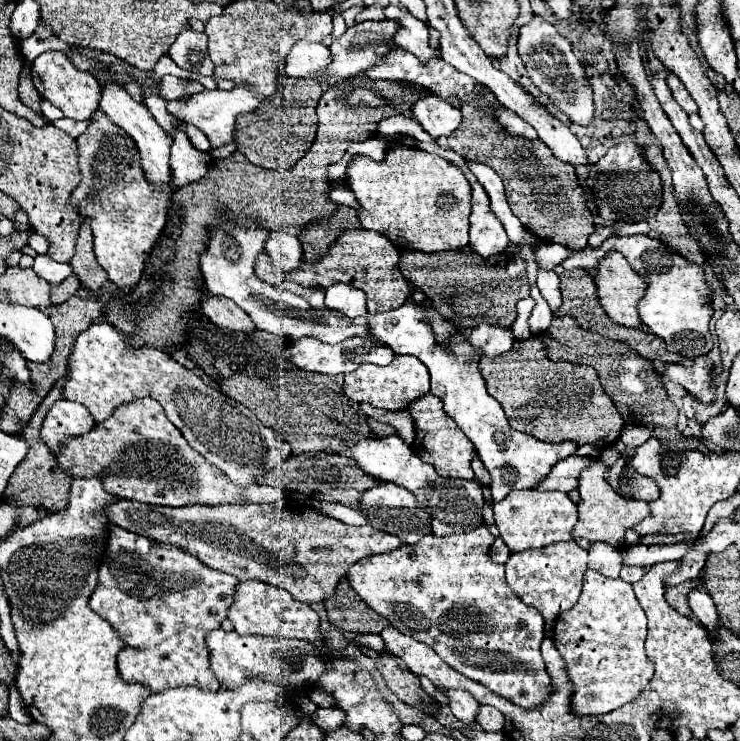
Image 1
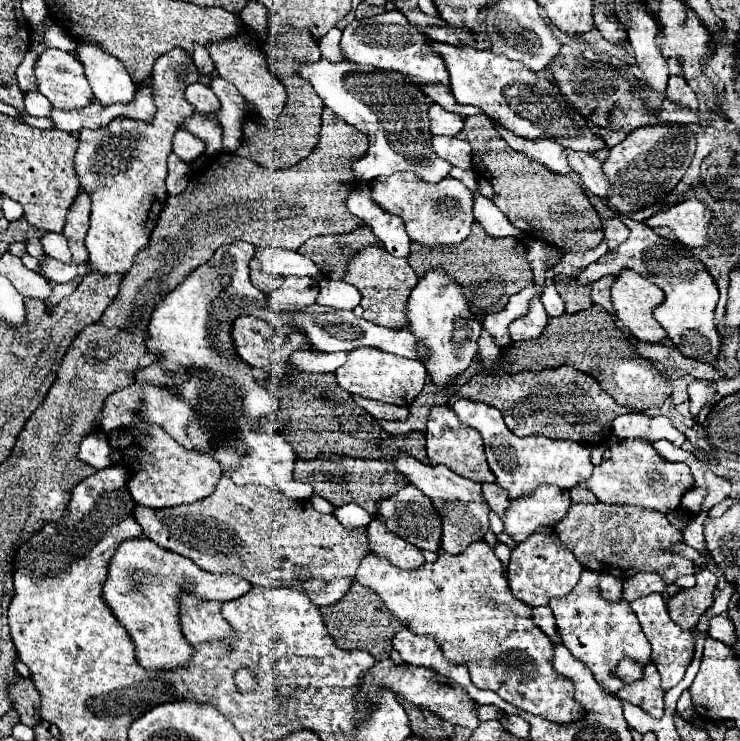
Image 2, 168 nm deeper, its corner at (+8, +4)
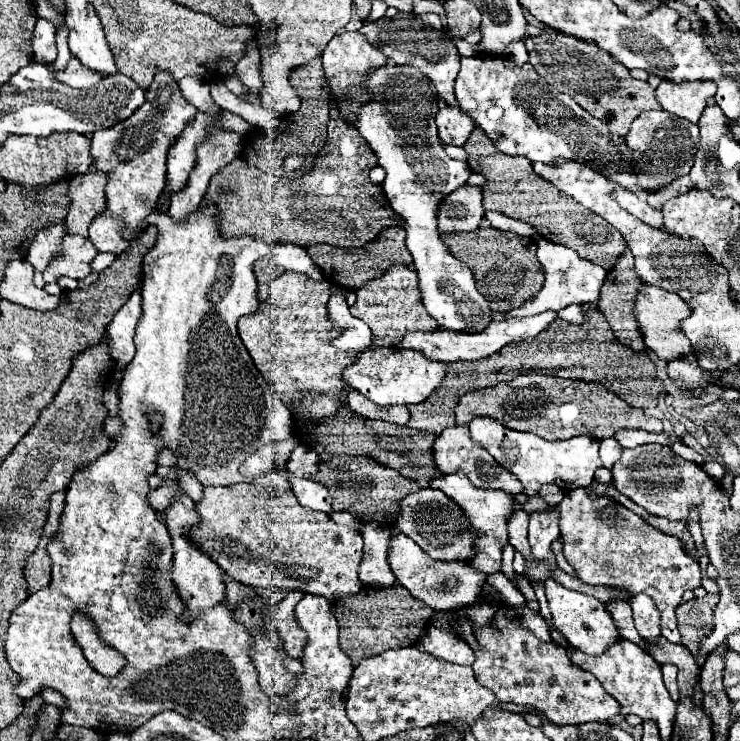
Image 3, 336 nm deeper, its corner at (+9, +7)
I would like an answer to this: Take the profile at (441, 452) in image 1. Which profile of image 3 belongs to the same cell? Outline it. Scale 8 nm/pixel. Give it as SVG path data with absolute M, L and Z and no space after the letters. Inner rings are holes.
M454 426L454 428L446 428L434 442L434 458L438 468L448 474L448 472L464 472L470 482L476 488L484 488L484 490L504 490L508 494L522 494L522 484L520 480L506 472L506 468L502 468L484 448L480 448L478 444L472 442L470 438L470 430L464 426Z

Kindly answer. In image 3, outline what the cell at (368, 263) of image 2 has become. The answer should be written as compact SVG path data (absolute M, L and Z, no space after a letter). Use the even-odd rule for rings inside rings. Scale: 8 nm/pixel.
M398 264L394 268L390 268L382 278L366 282L360 290L356 290L358 300L354 306L350 306L352 316L364 320L374 336L374 348L390 348L390 346L398 346L398 340L402 340L402 336L406 336L406 332L416 332L416 330L440 330L438 322L434 318L428 316L424 304L422 304L422 294L418 292L418 278L416 272L412 272L410 268Z

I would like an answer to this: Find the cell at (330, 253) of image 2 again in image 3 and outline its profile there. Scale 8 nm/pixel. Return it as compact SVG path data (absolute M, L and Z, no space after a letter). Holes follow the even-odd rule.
M388 228L380 234L378 240L366 244L364 248L336 248L336 246L328 246L328 244L320 244L320 246L310 246L306 248L310 258L314 260L314 264L318 264L318 268L324 272L324 278L344 290L358 290L362 284L366 284L366 280L374 280L378 276L382 276L382 272L386 272L386 268L392 268L394 264L406 264L412 266L412 256L406 248L406 232L404 228Z

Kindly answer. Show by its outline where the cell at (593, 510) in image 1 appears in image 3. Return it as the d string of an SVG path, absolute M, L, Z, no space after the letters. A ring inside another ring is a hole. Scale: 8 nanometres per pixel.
M584 488L566 492L556 508L560 512L564 556L574 566L576 576L592 586L608 586L628 592L628 598L616 600L630 600L636 594L650 596L662 618L662 636L680 644L682 638L674 612L682 604L682 594L700 586L702 574L700 566L682 550L678 538L656 530L616 500L592 498Z

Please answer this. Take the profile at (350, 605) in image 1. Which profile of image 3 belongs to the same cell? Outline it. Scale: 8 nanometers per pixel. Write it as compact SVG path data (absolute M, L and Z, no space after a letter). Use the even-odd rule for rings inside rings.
M364 586L358 596L334 602L334 614L340 624L340 648L352 658L352 664L358 666L366 656L378 656L386 650L416 644L422 628L430 624L430 616L434 614L434 610L426 608L424 602L416 600L402 586Z

